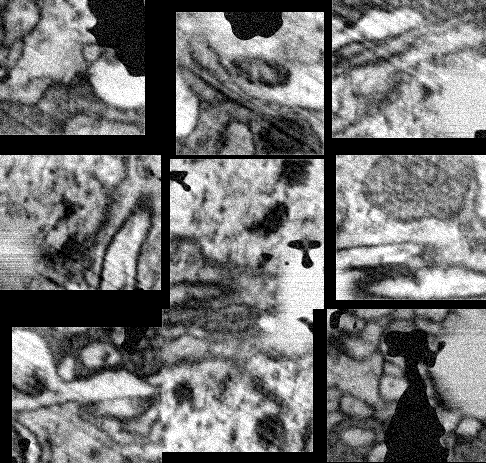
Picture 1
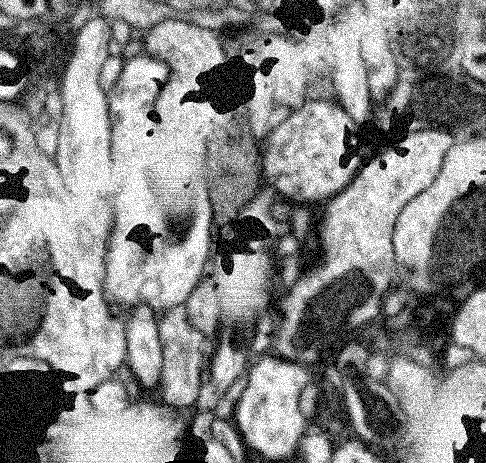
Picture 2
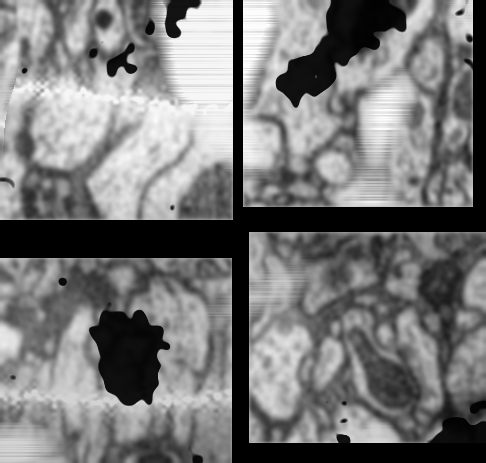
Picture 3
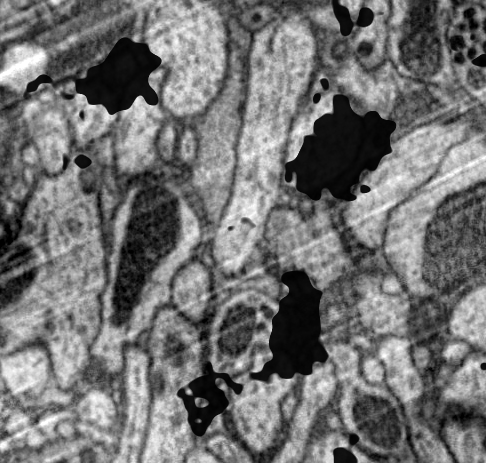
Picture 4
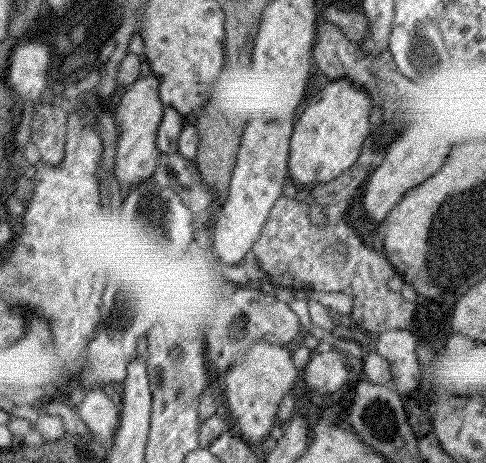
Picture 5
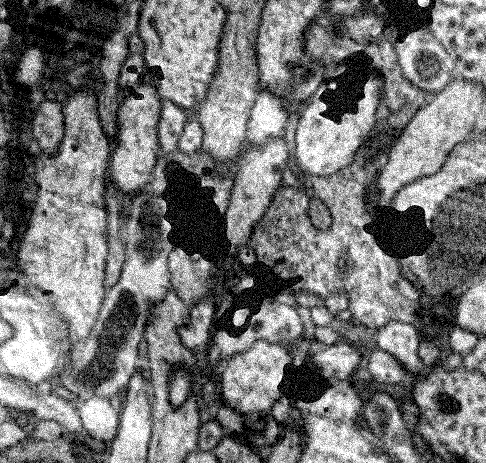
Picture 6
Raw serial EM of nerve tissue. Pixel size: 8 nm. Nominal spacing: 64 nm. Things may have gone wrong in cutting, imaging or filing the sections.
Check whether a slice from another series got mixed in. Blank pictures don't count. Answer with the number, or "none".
1

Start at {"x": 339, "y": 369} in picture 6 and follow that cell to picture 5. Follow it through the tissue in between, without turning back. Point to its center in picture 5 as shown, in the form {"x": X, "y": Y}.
{"x": 326, "y": 373}

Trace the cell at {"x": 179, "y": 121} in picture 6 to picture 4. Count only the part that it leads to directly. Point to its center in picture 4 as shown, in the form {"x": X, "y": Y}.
{"x": 167, "y": 142}

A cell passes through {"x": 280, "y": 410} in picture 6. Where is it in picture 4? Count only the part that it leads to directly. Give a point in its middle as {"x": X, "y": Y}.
{"x": 290, "y": 403}

